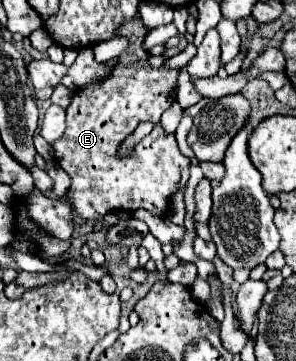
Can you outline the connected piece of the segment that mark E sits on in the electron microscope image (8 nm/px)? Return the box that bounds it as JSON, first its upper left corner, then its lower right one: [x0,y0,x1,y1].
[25,16,189,240]

